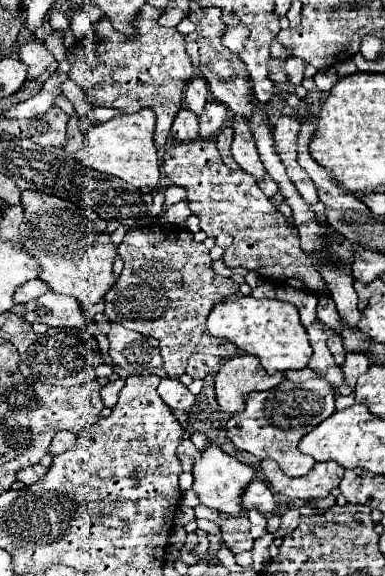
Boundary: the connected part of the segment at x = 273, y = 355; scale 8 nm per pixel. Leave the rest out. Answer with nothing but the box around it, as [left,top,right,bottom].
[207,295,313,375]

